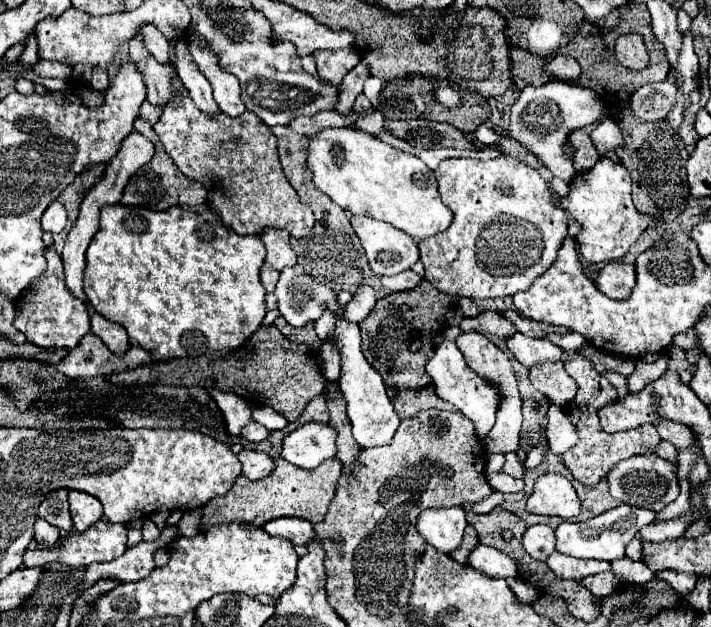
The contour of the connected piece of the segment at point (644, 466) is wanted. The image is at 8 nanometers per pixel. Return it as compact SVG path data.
M638 455L638 457L630 457L622 463L616 463L608 471L606 481L610 487L610 495L614 499L618 499L620 503L652 509L656 513L660 509L664 509L668 503L672 503L680 493L680 487L678 487L676 475L674 475L674 465L658 455Z

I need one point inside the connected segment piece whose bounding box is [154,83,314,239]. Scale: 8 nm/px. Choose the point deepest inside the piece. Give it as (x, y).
(236, 159)

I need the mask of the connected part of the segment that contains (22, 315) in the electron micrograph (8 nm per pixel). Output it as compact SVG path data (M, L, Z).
M48 247L44 257L48 259L48 269L44 271L44 275L34 279L34 283L30 283L30 287L26 287L26 291L22 291L22 295L18 295L18 299L14 301L16 305L14 327L22 331L30 343L42 349L56 347L72 349L90 331L90 309L80 299L70 295L70 291L66 291L62 259L54 251L54 247Z

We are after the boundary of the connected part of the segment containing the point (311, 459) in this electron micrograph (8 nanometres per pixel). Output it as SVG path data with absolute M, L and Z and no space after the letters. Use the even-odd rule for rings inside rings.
M306 423L282 439L282 457L302 469L314 469L336 455L336 429L330 423Z

